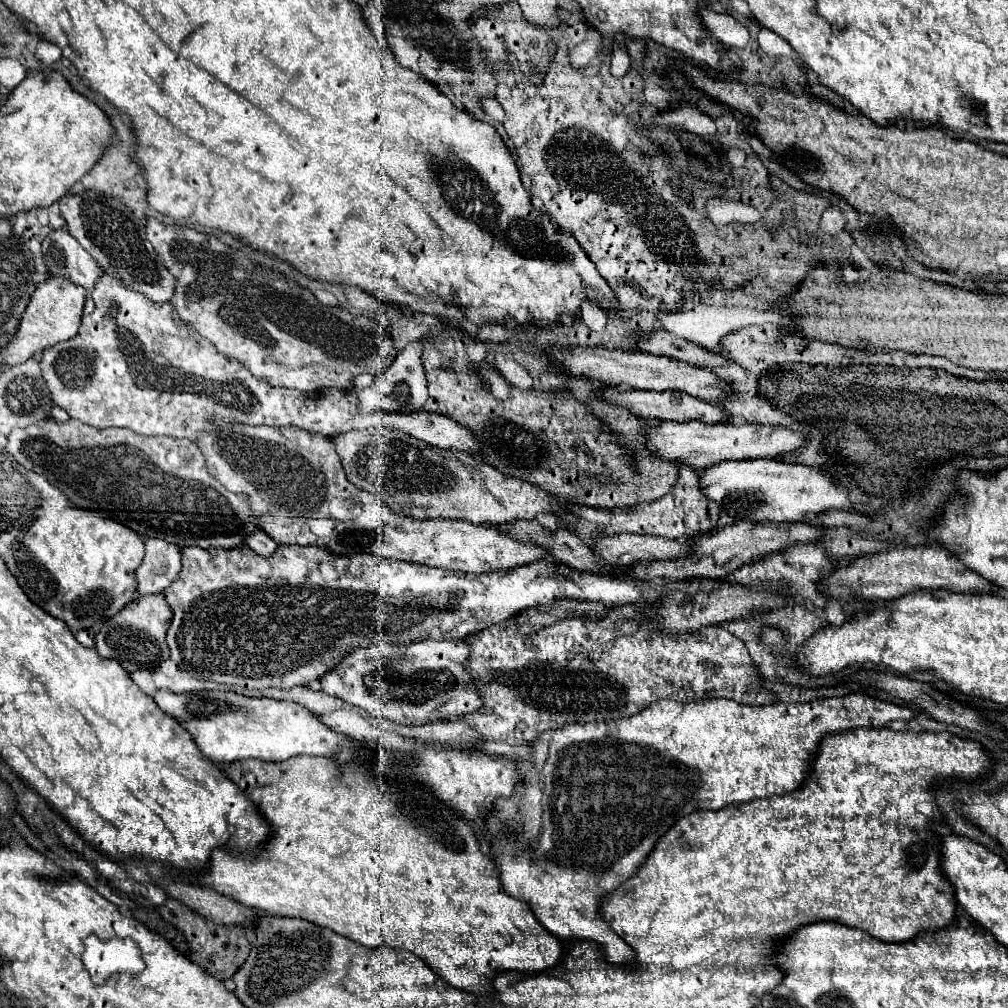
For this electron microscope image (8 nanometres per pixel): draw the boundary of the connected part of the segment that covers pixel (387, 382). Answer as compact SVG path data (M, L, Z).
M420 339L420 341L410 341L398 357L392 361L392 365L374 377L372 385L364 391L358 393L360 397L360 409L370 413L370 411L398 411L398 413L412 413L422 409L422 405L428 399L428 389L426 389L426 375L422 369L422 351L424 345L432 343L430 339Z

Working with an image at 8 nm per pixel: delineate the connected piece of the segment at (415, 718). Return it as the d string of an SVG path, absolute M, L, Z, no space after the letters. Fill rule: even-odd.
M426 639L422 643L410 643L406 647L402 645L384 645L376 643L368 649L358 649L350 657L346 657L334 671L328 671L320 677L322 691L326 695L344 699L346 703L368 711L374 717L386 717L398 725L426 725L440 719L450 717L462 717L466 713L474 713L480 707L478 693L470 685L470 675L466 671L466 659L468 659L468 647L466 643L442 643Z

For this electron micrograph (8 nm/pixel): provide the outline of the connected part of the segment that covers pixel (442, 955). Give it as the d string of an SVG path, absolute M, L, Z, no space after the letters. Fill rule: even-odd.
M376 747L370 749L362 749L358 755L364 757L354 757L350 763L338 765L334 759L330 757L290 757L286 761L278 761L278 763L266 763L266 761L258 761L258 759L242 759L242 761L234 761L230 763L224 771L224 775L236 783L248 799L252 799L252 803L258 807L260 815L266 819L266 823L272 829L272 835L266 839L264 847L250 855L250 853L242 853L240 851L232 851L226 847L218 847L212 851L210 857L210 867L206 873L192 873L192 877L188 877L190 883L196 883L200 887L210 887L216 893L238 901L244 907L256 909L256 911L264 911L268 915L282 915L282 917L300 917L306 921L314 921L318 925L326 925L334 931L338 931L340 935L346 935L366 947L390 947L390 949L402 949L402 951L410 951L416 957L422 957L422 961L426 961L432 971L442 977L446 983L450 983L452 987L458 989L466 989L470 993L486 993L492 989L490 981L494 977L494 973L498 971L506 971L506 969L514 969L514 971L522 971L522 973L538 973L542 969L554 967L560 961L560 953L562 953L562 945L558 941L558 937L554 937L550 931L546 931L538 919L534 917L532 909L528 903L518 901L514 897L508 897L498 881L498 869L494 865L494 861L488 859L488 855L482 853L480 849L480 841L476 839L472 827L466 823L466 819L462 815L454 815L452 809L444 807L444 803L440 803L438 797L432 795L432 789L424 783L420 783L418 779L410 777L392 777L392 775L374 775L372 769L376 769L376 765L380 765L382 761L382 753Z

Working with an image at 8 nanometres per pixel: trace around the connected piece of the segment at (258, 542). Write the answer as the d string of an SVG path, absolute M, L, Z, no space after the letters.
M264 533L264 535L252 535L248 547L252 551L256 551L260 557L270 557L270 555L274 555L274 551L276 551L278 545Z

